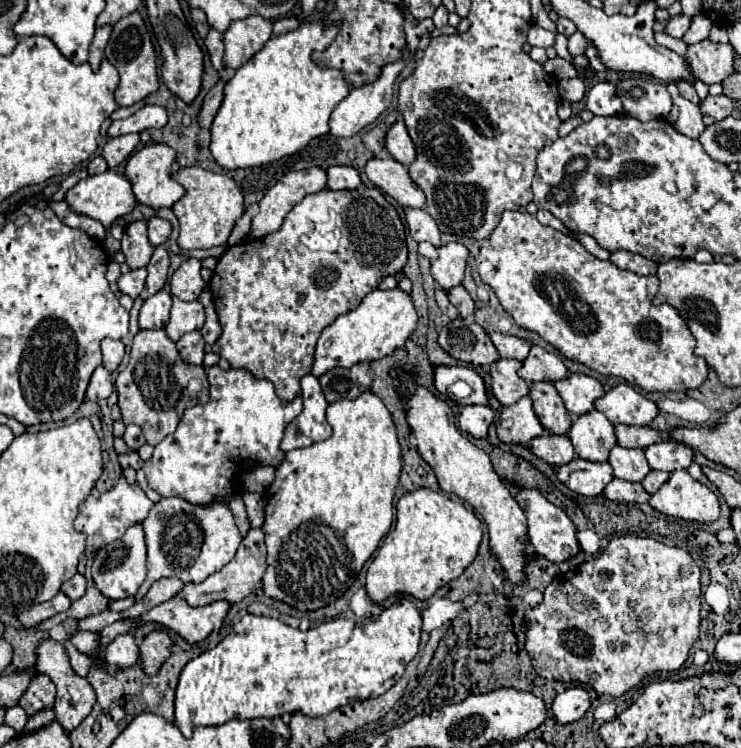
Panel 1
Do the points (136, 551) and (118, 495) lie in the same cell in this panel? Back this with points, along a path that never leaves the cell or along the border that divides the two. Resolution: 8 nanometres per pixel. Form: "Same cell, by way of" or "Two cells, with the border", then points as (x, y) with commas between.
Two cells, with the border (96, 553), (102, 547), (122, 539), (132, 525), (141, 524)

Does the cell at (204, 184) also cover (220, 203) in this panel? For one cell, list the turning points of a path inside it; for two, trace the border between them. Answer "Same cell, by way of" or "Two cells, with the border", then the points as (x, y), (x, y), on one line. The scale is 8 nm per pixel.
Same cell, by way of (210, 197)

